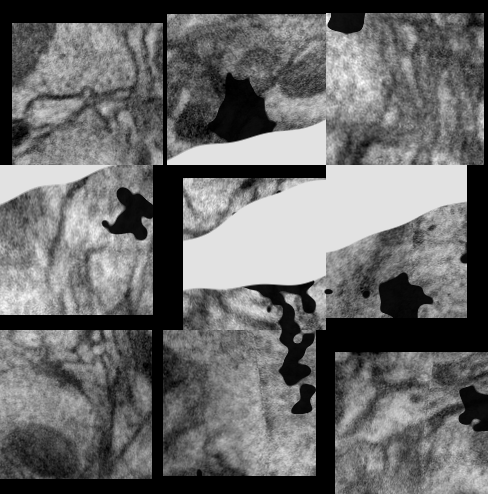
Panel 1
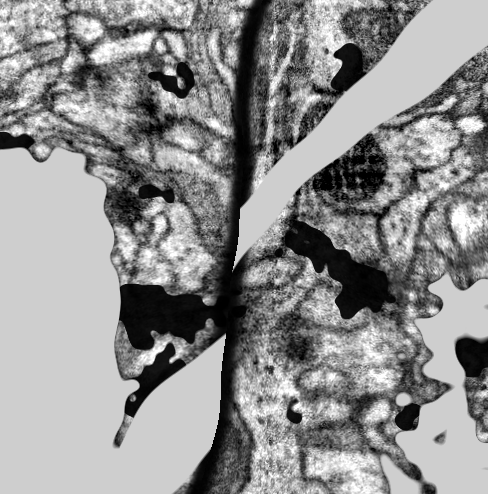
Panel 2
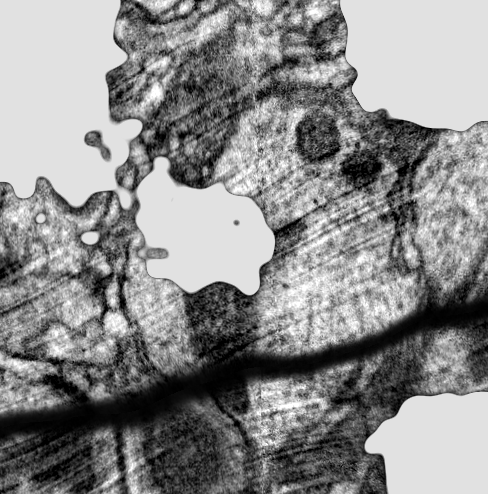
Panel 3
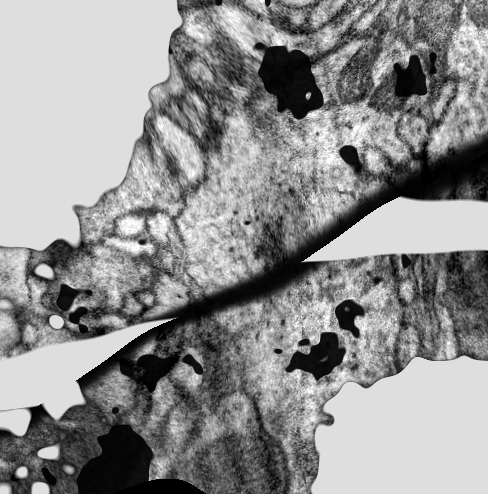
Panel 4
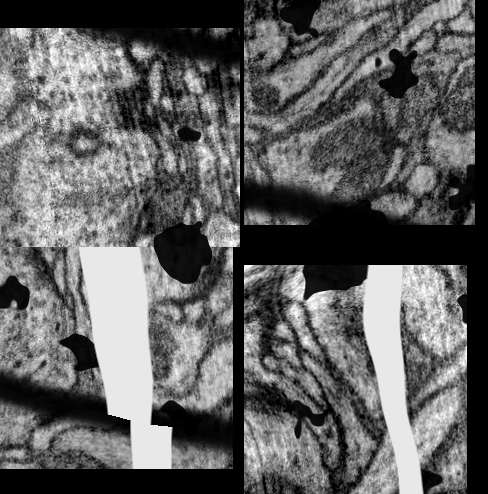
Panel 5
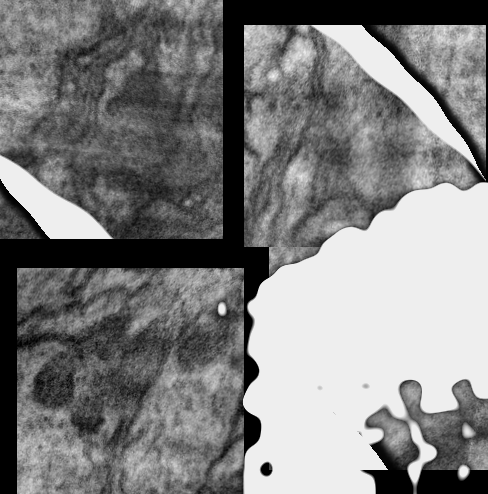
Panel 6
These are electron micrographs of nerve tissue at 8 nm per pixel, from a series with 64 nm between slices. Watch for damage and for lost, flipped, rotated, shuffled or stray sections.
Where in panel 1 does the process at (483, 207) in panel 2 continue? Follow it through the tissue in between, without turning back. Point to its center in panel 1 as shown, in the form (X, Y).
(112, 280)

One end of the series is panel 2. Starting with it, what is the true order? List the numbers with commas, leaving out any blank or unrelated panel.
2, 5, 1, 4, 6, 3

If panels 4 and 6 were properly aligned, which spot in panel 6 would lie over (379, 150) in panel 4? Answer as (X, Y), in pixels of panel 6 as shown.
(66, 462)

